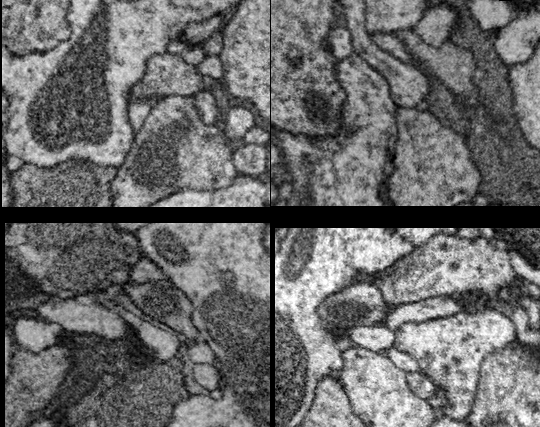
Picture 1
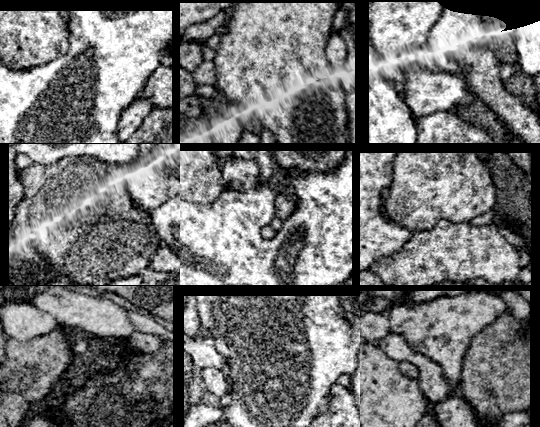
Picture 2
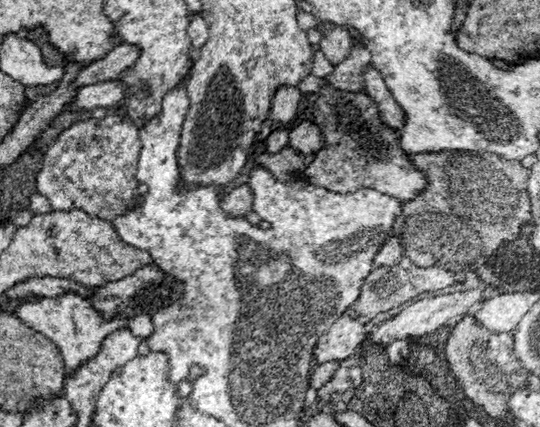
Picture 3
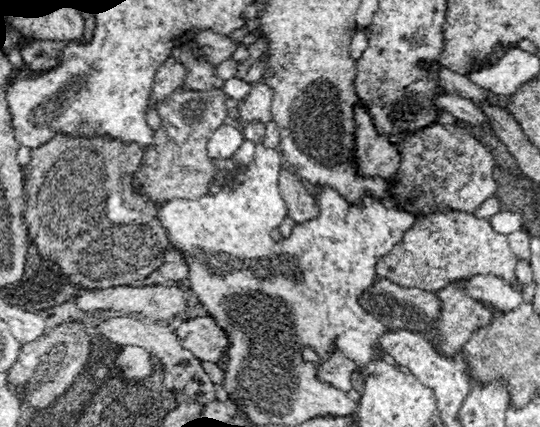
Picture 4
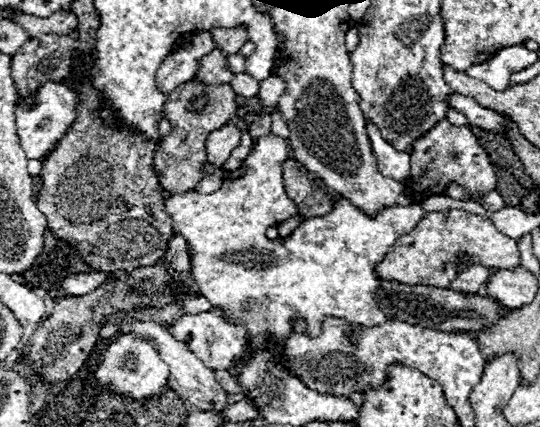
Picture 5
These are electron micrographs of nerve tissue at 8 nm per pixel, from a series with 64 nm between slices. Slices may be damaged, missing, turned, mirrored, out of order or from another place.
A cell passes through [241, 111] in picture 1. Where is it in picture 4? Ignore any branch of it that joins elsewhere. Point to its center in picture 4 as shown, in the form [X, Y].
[225, 141]

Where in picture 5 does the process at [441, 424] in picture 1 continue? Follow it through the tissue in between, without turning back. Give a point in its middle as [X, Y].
[489, 398]

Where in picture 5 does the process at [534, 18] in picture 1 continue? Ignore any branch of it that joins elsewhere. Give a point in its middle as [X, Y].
[496, 72]

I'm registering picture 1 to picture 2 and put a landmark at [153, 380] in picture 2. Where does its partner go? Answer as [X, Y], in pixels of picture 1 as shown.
[162, 387]

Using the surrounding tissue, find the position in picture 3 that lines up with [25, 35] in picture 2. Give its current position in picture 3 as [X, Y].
[503, 34]

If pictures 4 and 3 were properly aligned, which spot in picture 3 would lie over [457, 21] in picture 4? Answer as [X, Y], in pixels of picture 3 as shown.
[86, 14]

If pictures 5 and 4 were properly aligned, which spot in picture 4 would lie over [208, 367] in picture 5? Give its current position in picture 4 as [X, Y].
[204, 361]

